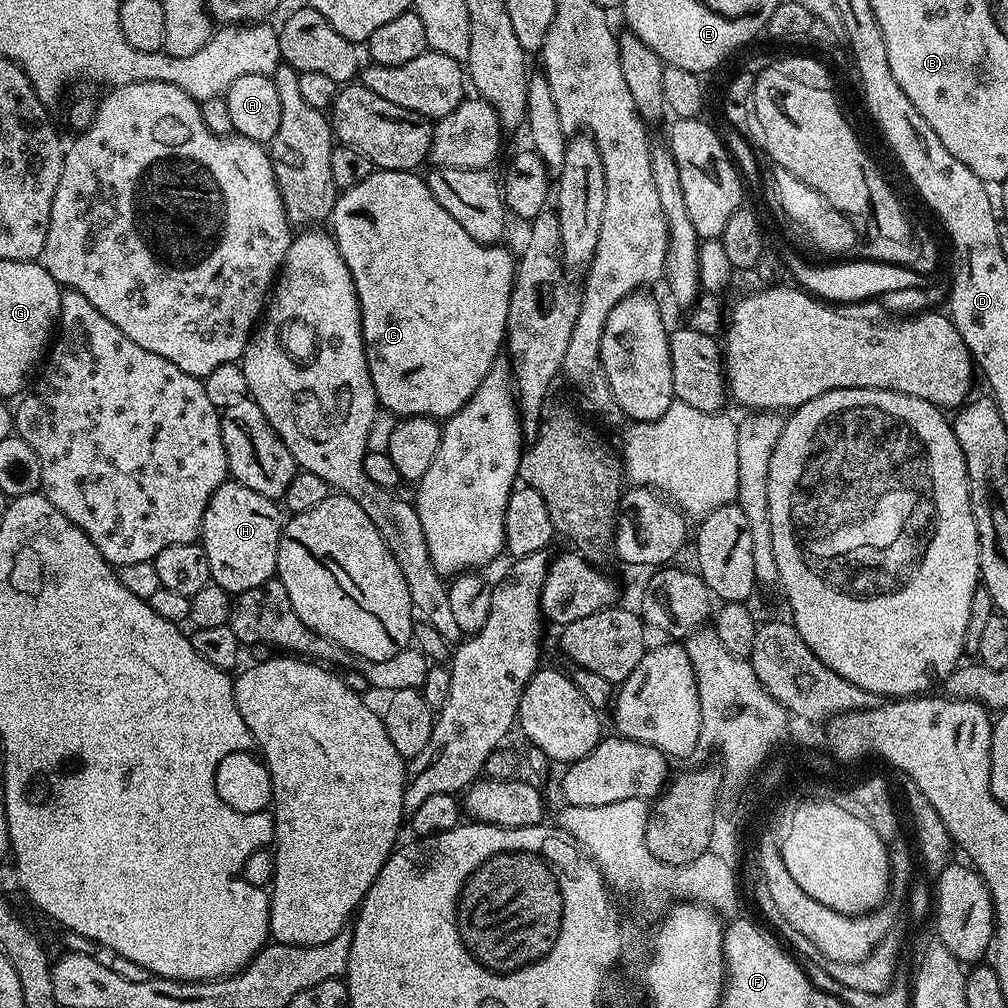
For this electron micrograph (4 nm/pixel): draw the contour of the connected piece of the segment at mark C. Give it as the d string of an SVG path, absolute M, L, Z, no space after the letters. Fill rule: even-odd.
M373 170L358 186L343 189L337 195L336 205L330 217L331 235L334 237L338 250L346 262L352 275L356 297L360 303L360 317L362 318L362 334L364 335L364 353L370 370L372 385L376 391L376 399L383 411L391 412L397 418L405 416L431 416L433 418L447 418L454 415L465 402L478 390L478 386L486 378L492 368L492 363L502 352L502 345L506 340L508 330L508 307L512 285L516 279L517 261L500 260L499 247L490 244L480 244L434 198L428 188L427 179L423 175L411 172L395 172L394 170Z

